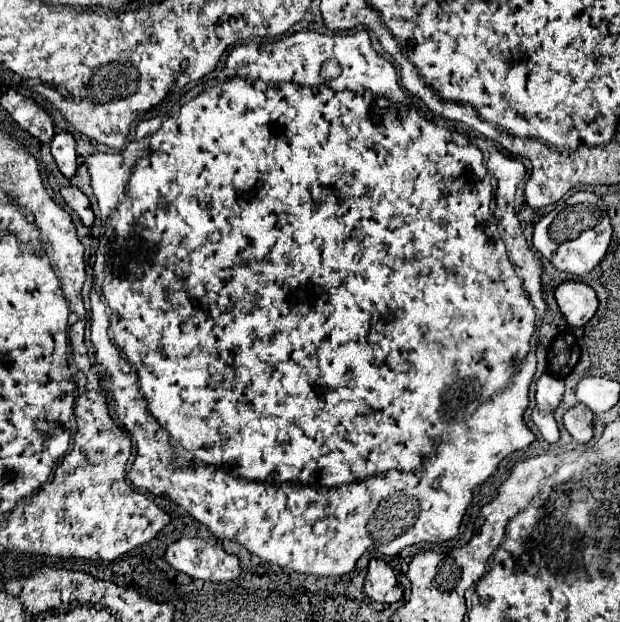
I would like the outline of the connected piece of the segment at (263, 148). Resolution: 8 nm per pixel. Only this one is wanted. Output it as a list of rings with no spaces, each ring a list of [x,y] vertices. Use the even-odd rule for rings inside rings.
[[[299,31],[295,35],[289,35],[289,37],[283,37],[283,39],[277,39],[277,41],[265,41],[265,43],[249,43],[249,45],[239,45],[235,47],[235,51],[229,53],[227,57],[227,65],[223,69],[223,73],[227,77],[233,77],[231,81],[225,81],[201,95],[197,95],[195,99],[191,99],[189,103],[185,103],[173,117],[169,117],[165,123],[162,124],[161,117],[154,117],[149,120],[141,121],[136,127],[136,141],[151,136],[151,143],[149,143],[149,151],[139,159],[139,147],[137,143],[129,143],[125,151],[121,153],[95,153],[95,155],[89,155],[85,159],[85,165],[87,165],[87,171],[91,175],[91,189],[93,189],[93,195],[97,197],[97,203],[99,203],[99,211],[101,211],[101,221],[107,221],[109,215],[115,211],[119,199],[123,199],[125,195],[125,189],[129,191],[129,211],[123,213],[119,219],[113,219],[111,225],[113,225],[113,233],[111,233],[111,239],[109,239],[109,253],[107,253],[107,281],[103,283],[103,295],[107,299],[107,305],[111,307],[111,333],[113,333],[113,339],[117,343],[117,347],[127,355],[127,359],[133,363],[129,363],[123,353],[115,347],[115,343],[111,341],[109,337],[109,311],[107,311],[107,305],[103,303],[103,299],[99,297],[97,291],[91,291],[91,343],[95,347],[95,363],[97,365],[103,365],[103,371],[109,371],[105,375],[105,387],[107,391],[113,395],[115,399],[115,405],[117,405],[117,415],[121,417],[125,429],[131,433],[131,437],[135,439],[137,443],[137,457],[133,461],[133,467],[131,467],[131,483],[137,487],[137,489],[145,489],[153,495],[157,495],[159,491],[169,497],[171,501],[175,501],[177,505],[181,505],[185,511],[189,511],[201,525],[205,525],[217,539],[231,539],[231,541],[237,541],[239,545],[243,545],[249,553],[269,561],[269,563],[275,563],[279,567],[289,567],[297,573],[311,573],[311,575],[323,575],[323,577],[331,577],[331,575],[345,575],[345,573],[351,573],[355,569],[355,563],[357,559],[373,545],[373,531],[381,531],[381,543],[389,543],[391,547],[391,555],[397,555],[401,549],[409,547],[409,545],[415,545],[415,543],[439,543],[443,541],[449,541],[449,539],[455,539],[457,533],[459,533],[459,525],[463,521],[463,515],[471,503],[471,497],[473,497],[473,489],[477,485],[481,485],[487,477],[493,475],[493,471],[497,469],[499,461],[503,461],[507,455],[511,455],[513,451],[519,451],[519,449],[525,449],[529,443],[535,441],[535,435],[533,431],[525,425],[523,421],[523,413],[529,405],[529,399],[527,399],[527,391],[529,391],[529,383],[533,379],[533,373],[535,373],[535,361],[531,359],[531,355],[525,359],[525,355],[529,353],[529,339],[531,335],[535,333],[535,309],[537,309],[537,317],[543,319],[545,313],[547,313],[547,303],[543,299],[543,289],[541,289],[541,273],[543,273],[543,265],[541,261],[537,259],[537,255],[529,249],[527,241],[525,241],[525,235],[521,231],[521,225],[519,225],[519,219],[515,215],[515,209],[513,209],[513,201],[515,201],[515,191],[517,191],[517,185],[519,181],[523,179],[525,175],[525,165],[521,161],[517,161],[515,157],[507,157],[505,153],[501,153],[497,147],[489,147],[489,161],[487,161],[487,169],[489,173],[497,179],[497,193],[495,193],[495,217],[491,213],[491,199],[493,199],[493,187],[491,187],[491,177],[483,165],[483,155],[479,151],[477,145],[473,145],[465,135],[457,135],[445,127],[439,127],[427,119],[423,119],[413,107],[405,105],[405,103],[393,103],[393,101],[405,101],[405,91],[401,89],[399,85],[399,79],[397,79],[397,71],[395,67],[385,59],[381,57],[373,45],[371,45],[371,39],[369,39],[369,33],[367,31],[357,31],[357,33],[349,33],[349,35],[319,35],[319,33],[311,33],[311,31]],[[329,59],[335,59],[341,63],[341,75],[333,81],[333,89],[325,87],[323,85],[323,79],[321,79],[321,65],[323,61],[329,61]],[[517,361],[523,361],[521,369],[515,373],[517,369]],[[451,397],[467,397],[469,401],[465,414],[455,415],[455,403],[451,401]],[[471,397],[477,397],[479,399],[479,405],[471,407]],[[165,431],[169,431],[169,435],[187,451],[191,451],[197,459],[201,459],[203,463],[209,463],[209,465],[203,465],[203,467],[197,467],[197,469],[183,469],[177,465],[177,455],[175,455],[175,447],[171,445],[169,437],[165,437]],[[275,481],[295,481],[295,483],[283,483],[283,485],[271,485]]]

